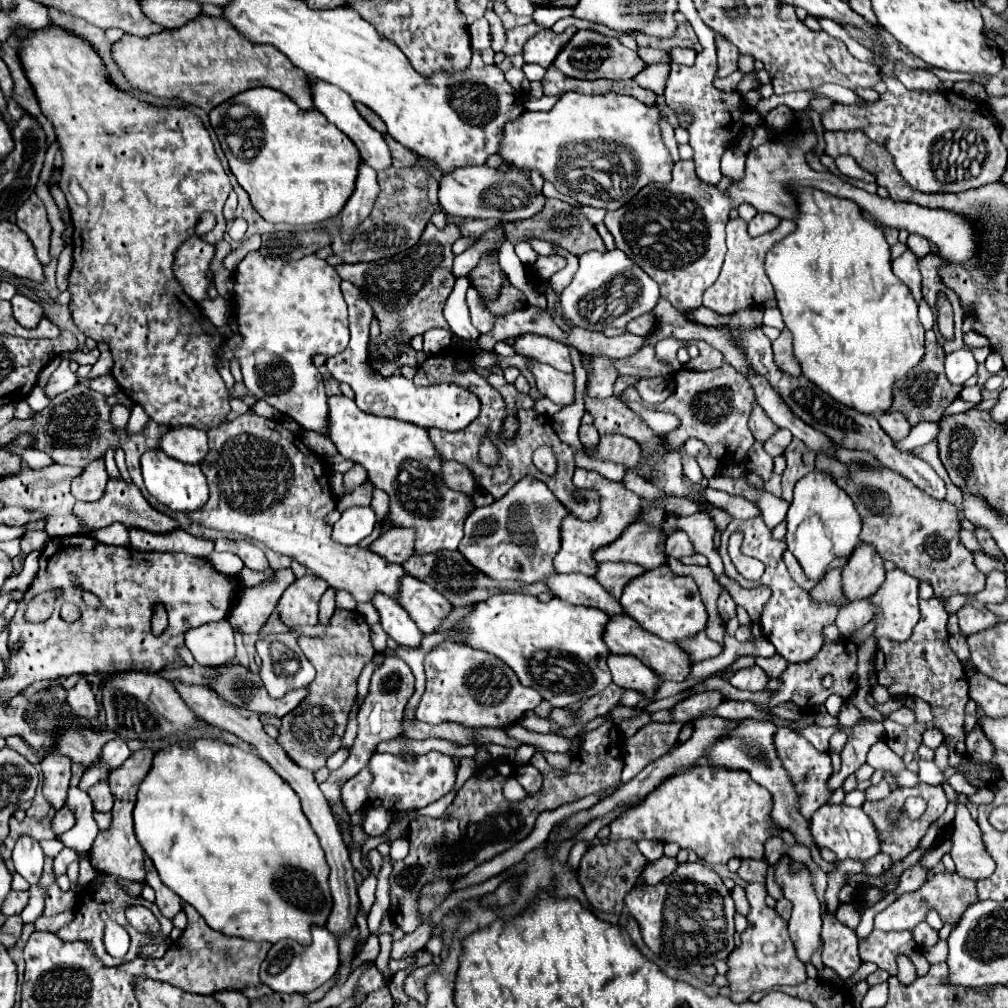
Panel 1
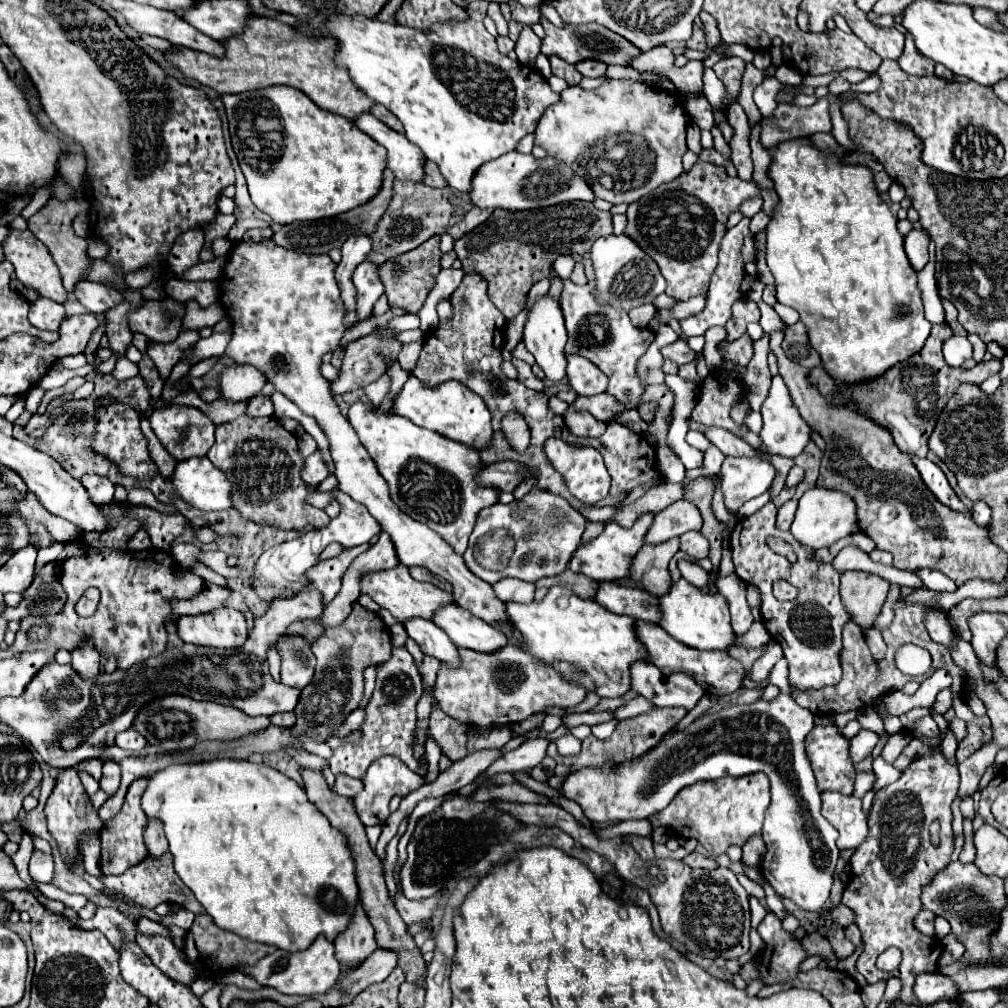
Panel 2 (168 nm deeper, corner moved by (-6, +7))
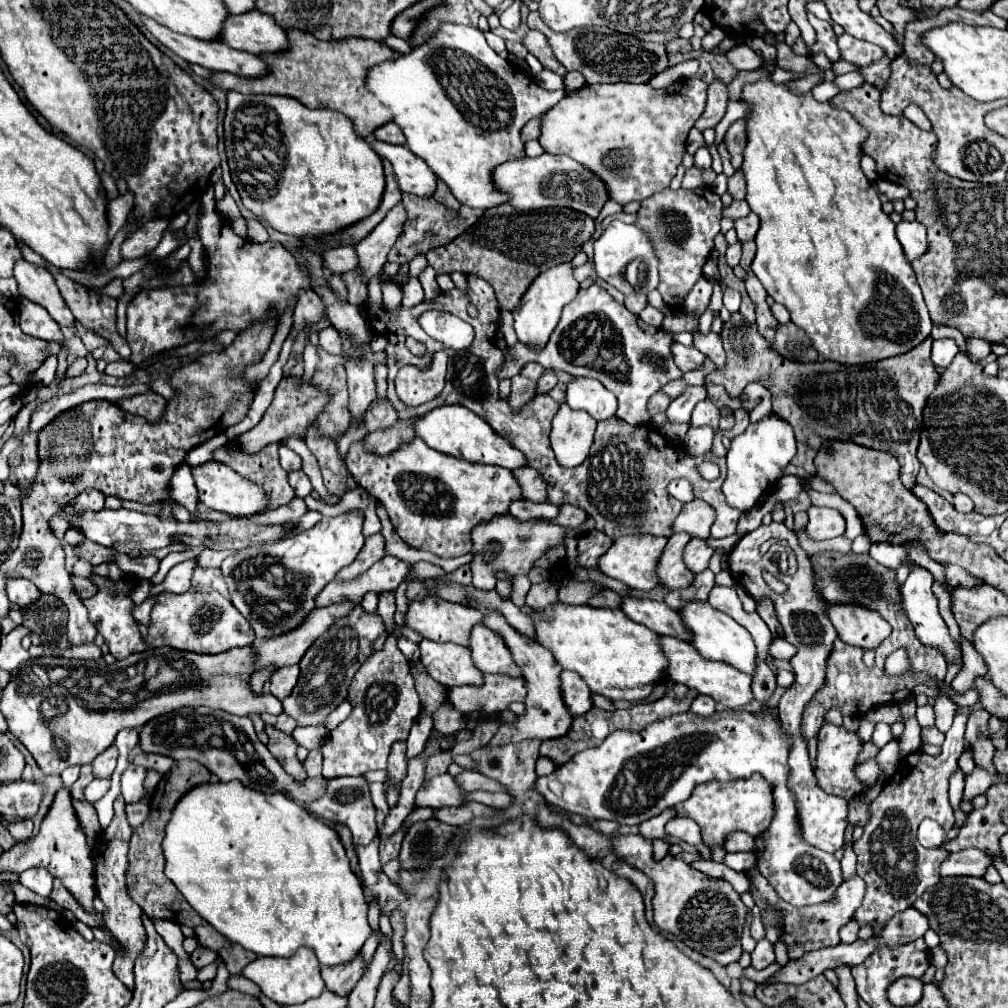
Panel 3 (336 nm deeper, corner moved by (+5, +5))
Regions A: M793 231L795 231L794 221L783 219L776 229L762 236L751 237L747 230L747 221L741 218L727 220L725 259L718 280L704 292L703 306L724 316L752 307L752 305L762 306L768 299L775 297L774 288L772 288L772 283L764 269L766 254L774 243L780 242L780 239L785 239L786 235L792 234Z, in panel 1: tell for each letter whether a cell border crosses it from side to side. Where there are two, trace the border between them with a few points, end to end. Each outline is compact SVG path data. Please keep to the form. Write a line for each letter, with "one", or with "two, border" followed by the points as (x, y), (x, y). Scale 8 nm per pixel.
A: one

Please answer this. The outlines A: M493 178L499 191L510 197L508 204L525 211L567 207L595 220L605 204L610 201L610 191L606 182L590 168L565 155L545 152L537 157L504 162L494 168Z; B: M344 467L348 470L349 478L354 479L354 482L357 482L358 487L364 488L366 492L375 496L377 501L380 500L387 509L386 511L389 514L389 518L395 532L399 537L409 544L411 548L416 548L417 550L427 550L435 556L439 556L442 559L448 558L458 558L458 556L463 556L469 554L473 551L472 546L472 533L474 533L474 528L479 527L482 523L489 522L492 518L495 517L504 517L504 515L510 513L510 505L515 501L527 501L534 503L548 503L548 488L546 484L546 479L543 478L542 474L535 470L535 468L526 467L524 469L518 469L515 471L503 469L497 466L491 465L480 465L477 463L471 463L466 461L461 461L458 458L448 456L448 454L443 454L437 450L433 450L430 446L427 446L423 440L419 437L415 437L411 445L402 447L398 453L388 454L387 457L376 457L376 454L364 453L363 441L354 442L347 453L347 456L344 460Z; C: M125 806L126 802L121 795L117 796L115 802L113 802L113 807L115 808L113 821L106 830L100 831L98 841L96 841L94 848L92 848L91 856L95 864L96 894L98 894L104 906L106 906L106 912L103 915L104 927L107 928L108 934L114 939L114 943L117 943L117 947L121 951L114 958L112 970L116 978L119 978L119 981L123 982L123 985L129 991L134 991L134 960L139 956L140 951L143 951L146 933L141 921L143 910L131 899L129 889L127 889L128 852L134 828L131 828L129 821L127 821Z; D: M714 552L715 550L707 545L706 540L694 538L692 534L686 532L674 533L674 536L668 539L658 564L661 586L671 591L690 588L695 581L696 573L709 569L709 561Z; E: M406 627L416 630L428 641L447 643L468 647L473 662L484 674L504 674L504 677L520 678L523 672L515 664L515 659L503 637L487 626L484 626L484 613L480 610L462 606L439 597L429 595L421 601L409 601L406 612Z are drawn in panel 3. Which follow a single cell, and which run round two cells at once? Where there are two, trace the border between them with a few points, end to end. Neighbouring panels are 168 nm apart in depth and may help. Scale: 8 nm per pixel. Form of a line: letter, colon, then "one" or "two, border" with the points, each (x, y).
A: one
B: two, border (513, 471), (512, 474), (518, 482), (521, 495), (524, 498)
C: one
D: two, border (693, 537), (683, 551), (683, 560), (695, 573)
E: two, border (483, 625), (477, 624), (471, 630), (468, 647)

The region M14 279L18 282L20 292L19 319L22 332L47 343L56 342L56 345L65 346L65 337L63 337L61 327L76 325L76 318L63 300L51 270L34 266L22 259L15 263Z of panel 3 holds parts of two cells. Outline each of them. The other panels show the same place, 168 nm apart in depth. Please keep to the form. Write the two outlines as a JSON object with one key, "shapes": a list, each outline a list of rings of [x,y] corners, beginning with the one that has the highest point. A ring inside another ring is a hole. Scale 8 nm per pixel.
{"shapes":[[[[22,259],[15,263],[14,279],[18,282],[20,297],[45,308],[60,327],[76,325],[76,318],[63,300],[51,270]]],[[[22,297],[19,298],[19,307],[22,332],[47,343],[56,342],[56,345],[65,346],[65,337],[63,337],[61,327],[51,318],[49,311]]]]}

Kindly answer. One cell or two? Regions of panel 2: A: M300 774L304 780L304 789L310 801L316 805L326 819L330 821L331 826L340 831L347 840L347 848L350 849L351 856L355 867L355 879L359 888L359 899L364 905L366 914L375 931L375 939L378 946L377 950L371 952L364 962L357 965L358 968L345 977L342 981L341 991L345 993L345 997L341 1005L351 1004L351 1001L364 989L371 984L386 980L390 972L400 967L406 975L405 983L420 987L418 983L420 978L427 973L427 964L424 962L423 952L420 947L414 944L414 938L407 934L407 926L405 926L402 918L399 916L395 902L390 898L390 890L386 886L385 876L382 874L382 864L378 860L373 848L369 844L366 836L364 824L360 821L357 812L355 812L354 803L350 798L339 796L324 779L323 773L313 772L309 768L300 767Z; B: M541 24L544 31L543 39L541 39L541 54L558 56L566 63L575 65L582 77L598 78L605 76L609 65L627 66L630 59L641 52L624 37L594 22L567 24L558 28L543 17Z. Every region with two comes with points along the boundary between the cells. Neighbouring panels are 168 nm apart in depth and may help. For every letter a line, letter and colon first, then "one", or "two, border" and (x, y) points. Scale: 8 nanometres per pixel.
A: two, border (378, 947), (393, 949), (398, 955), (398, 965)
B: two, border (574, 64), (580, 59), (586, 58), (600, 59), (609, 64)

